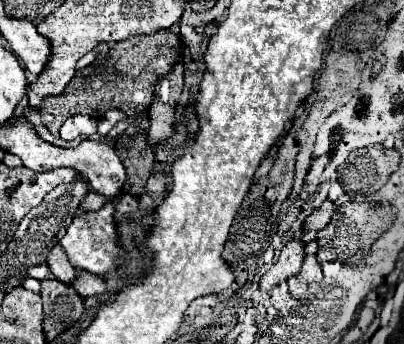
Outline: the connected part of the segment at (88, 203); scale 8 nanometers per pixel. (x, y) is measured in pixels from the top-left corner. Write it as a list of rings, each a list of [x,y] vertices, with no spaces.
[[[88,192],[88,194],[84,196],[80,208],[82,208],[84,212],[90,212],[90,210],[98,210],[98,208],[102,208],[104,202],[106,202],[104,196],[100,196],[100,194],[96,194],[96,192]]]

